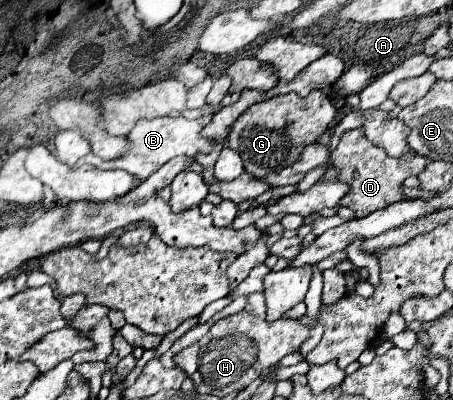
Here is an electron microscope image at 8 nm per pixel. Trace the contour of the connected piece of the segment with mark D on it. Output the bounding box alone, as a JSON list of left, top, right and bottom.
[334,131,428,217]

